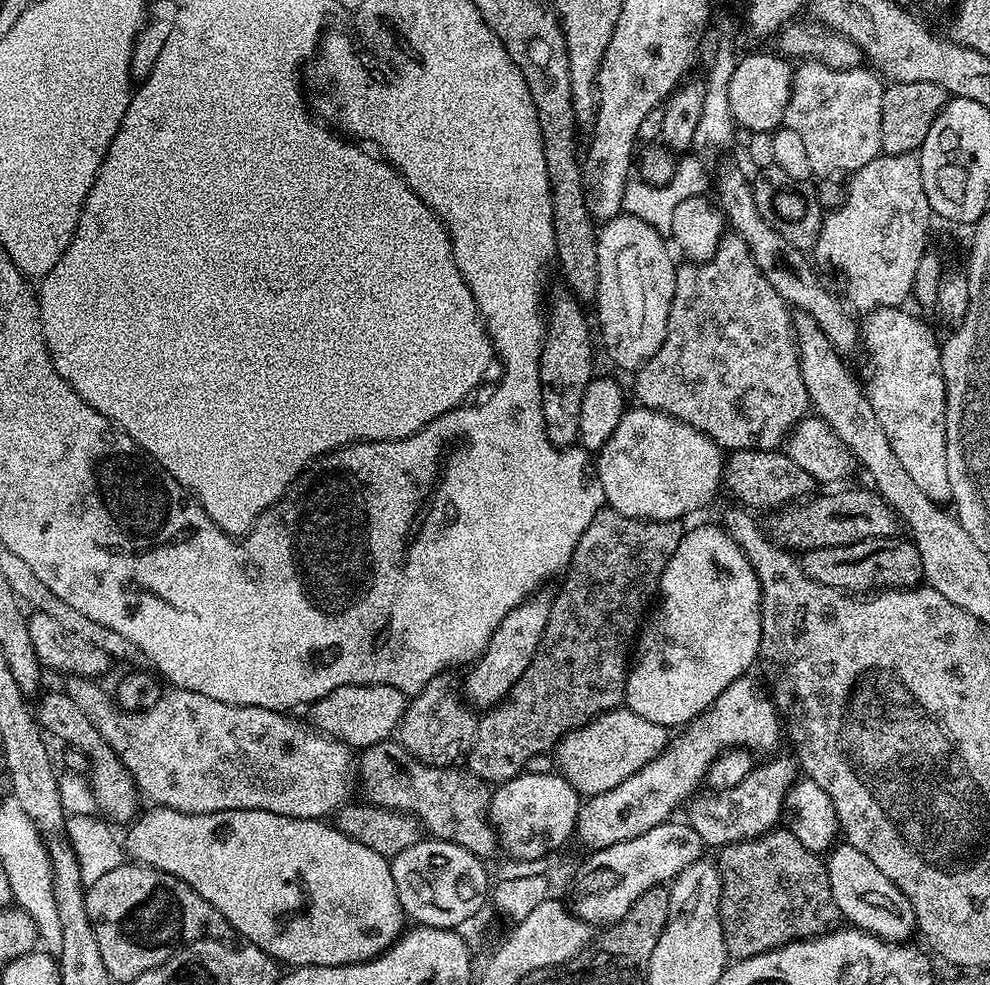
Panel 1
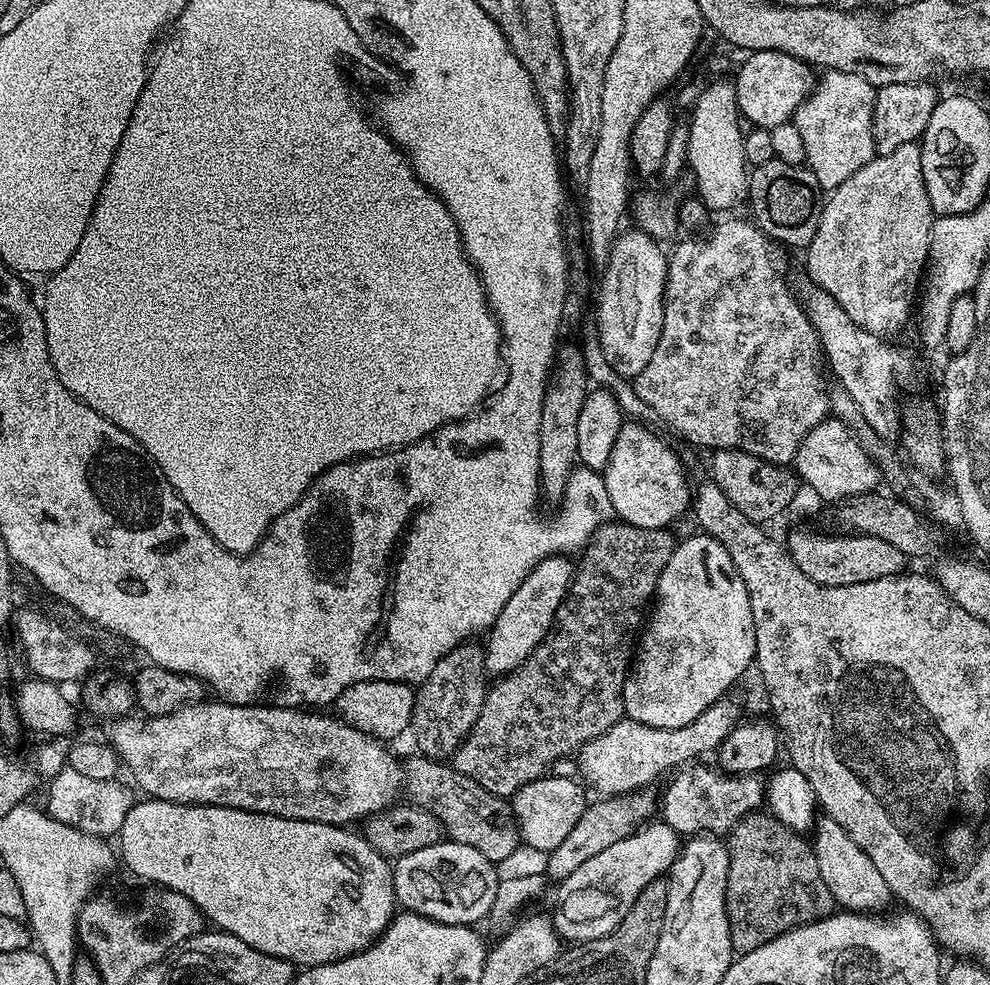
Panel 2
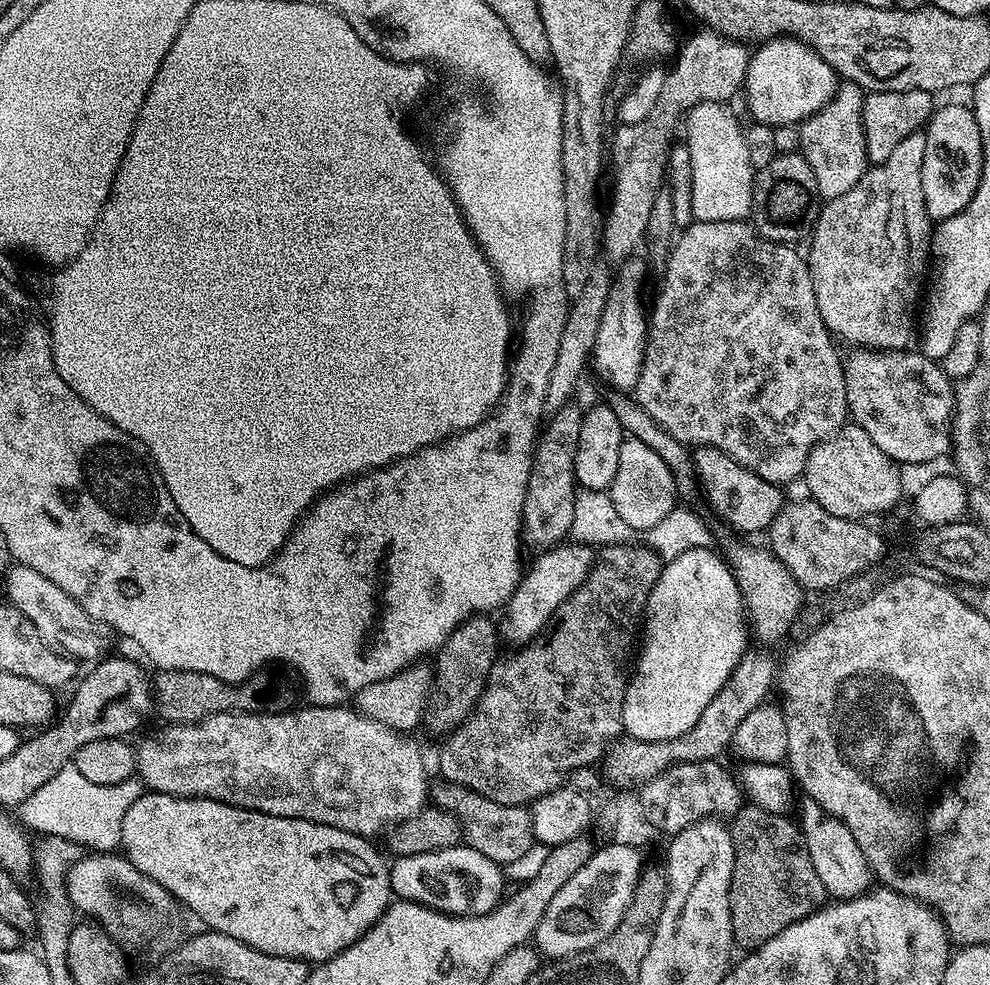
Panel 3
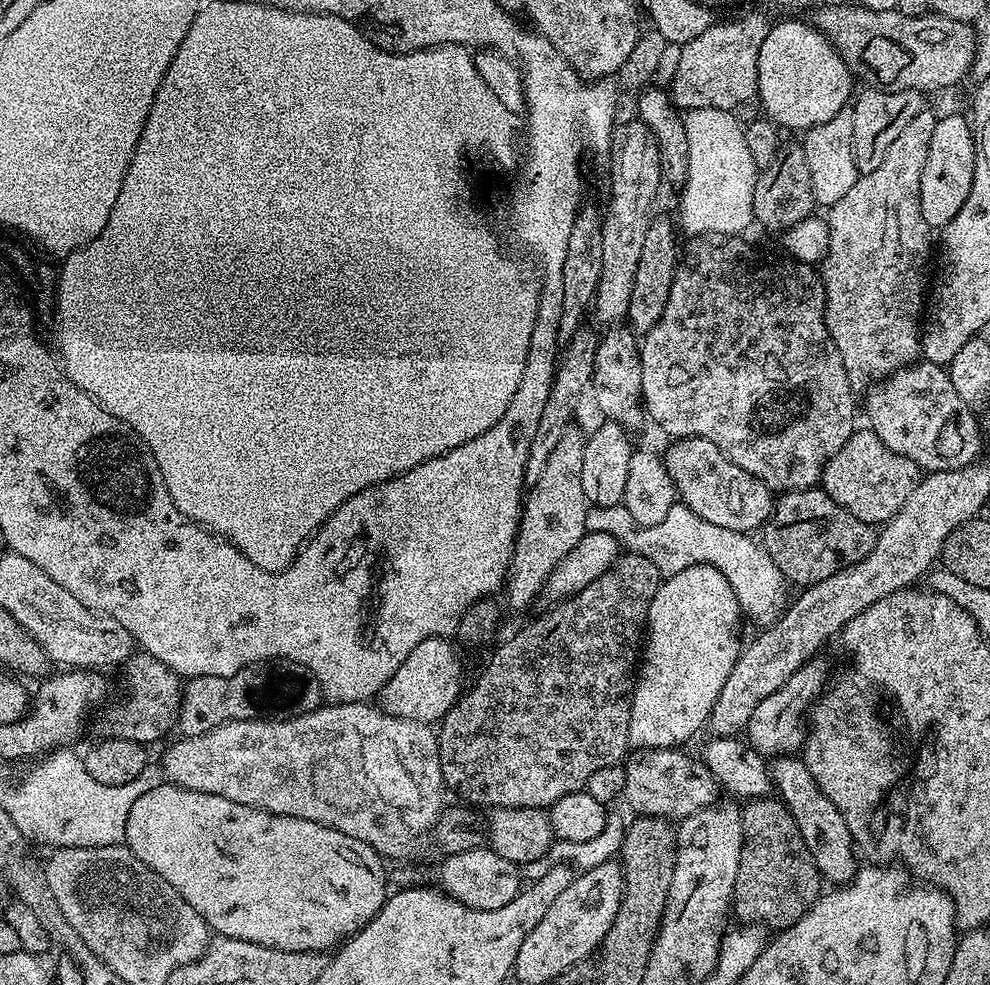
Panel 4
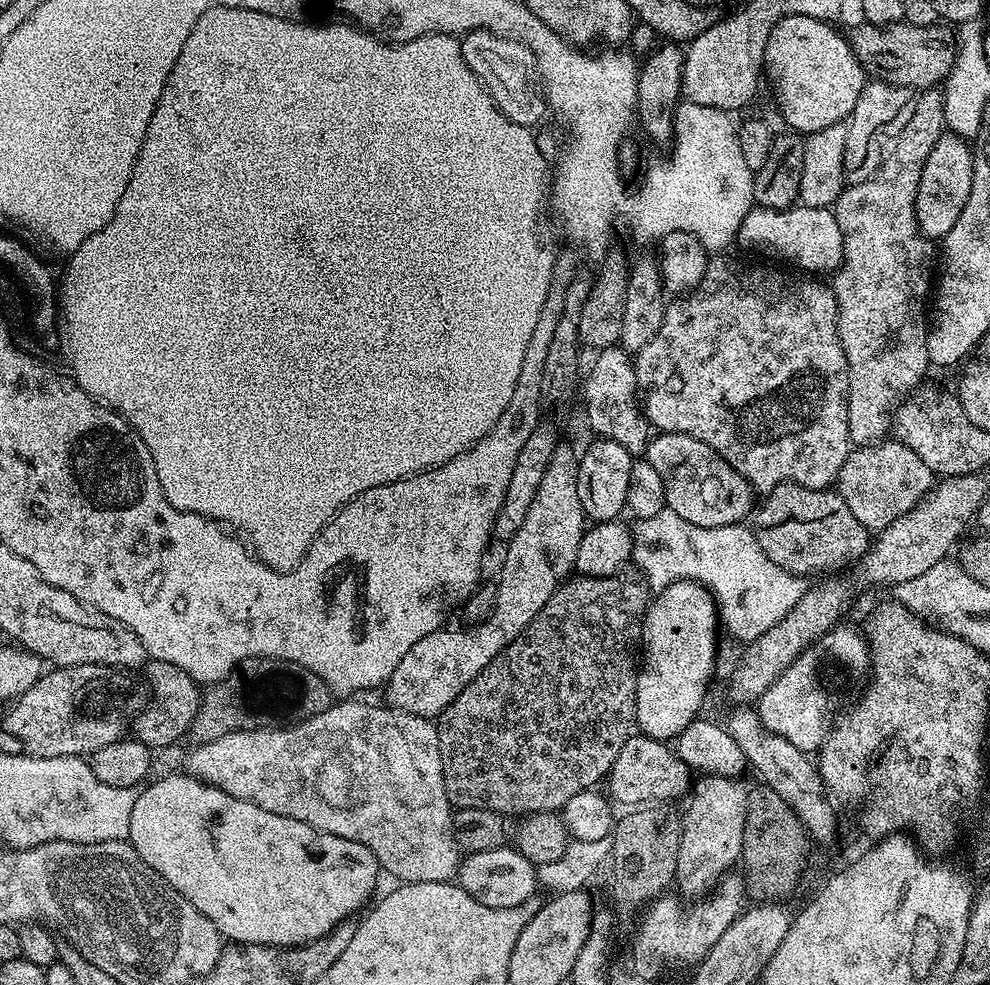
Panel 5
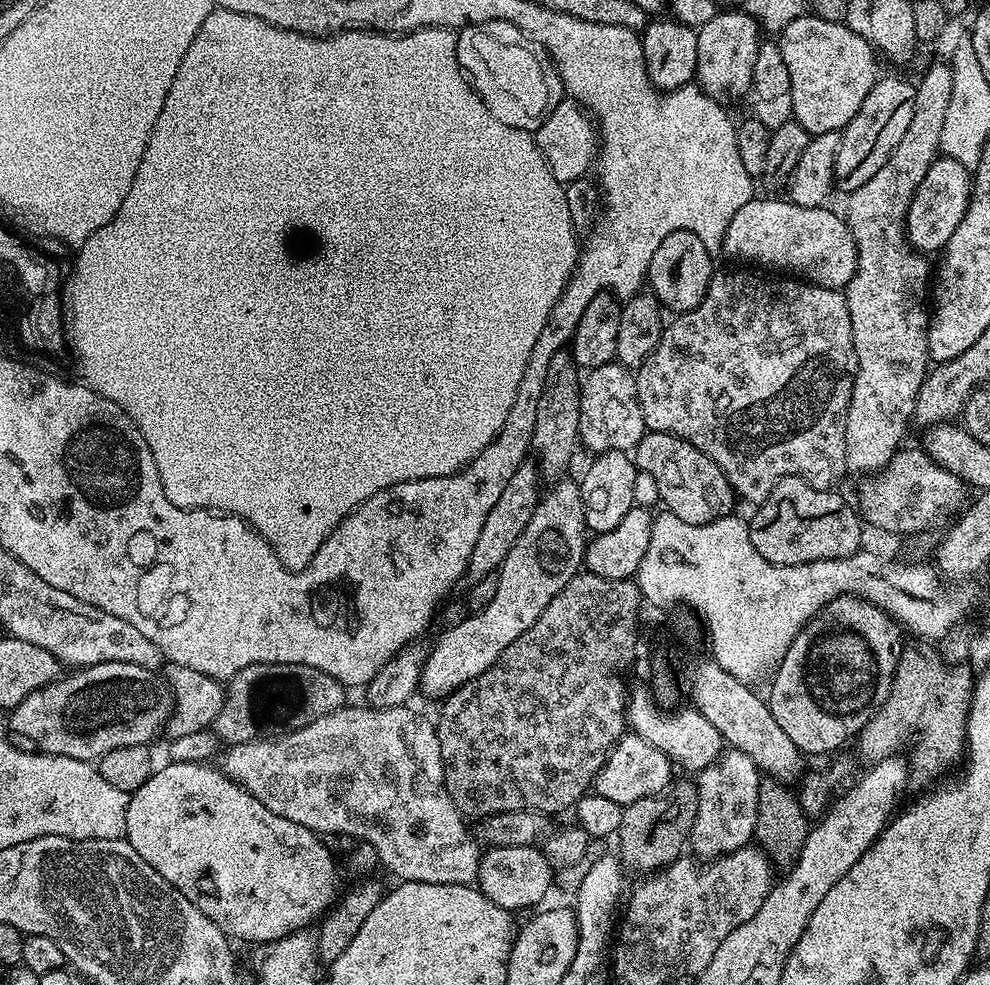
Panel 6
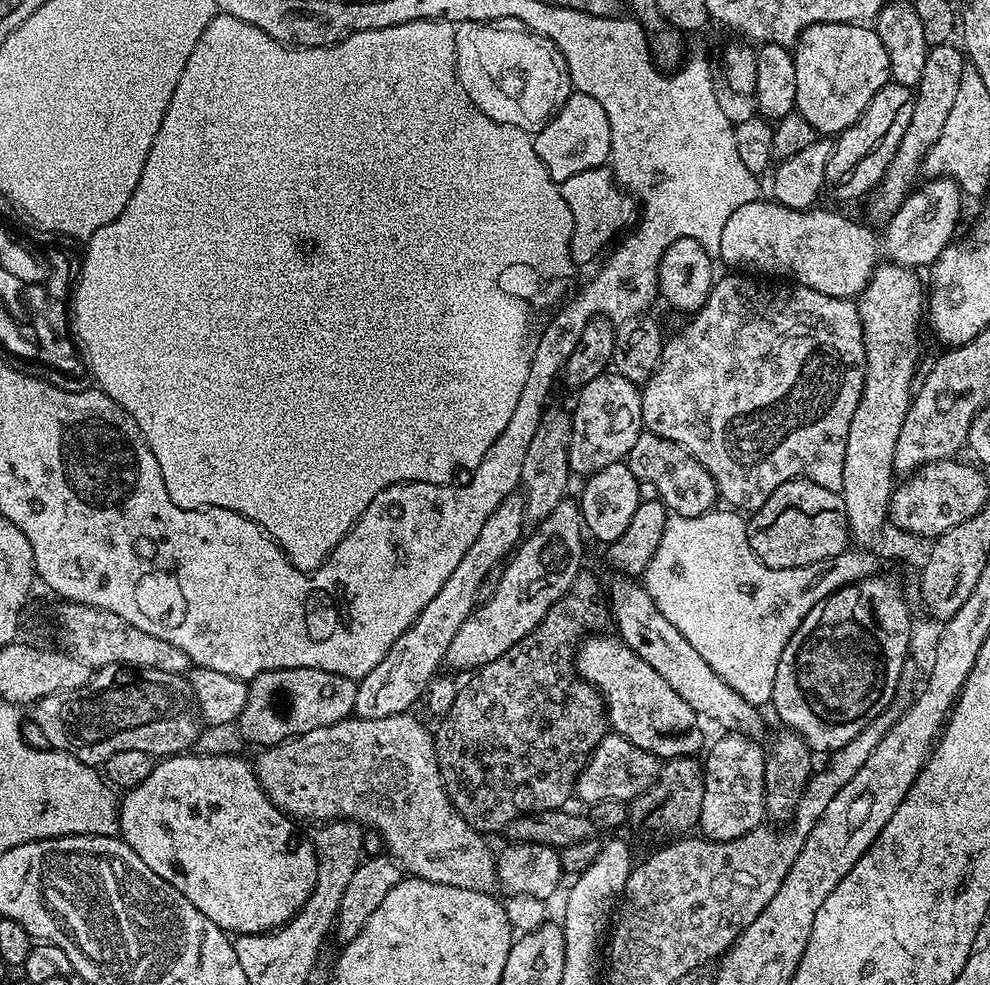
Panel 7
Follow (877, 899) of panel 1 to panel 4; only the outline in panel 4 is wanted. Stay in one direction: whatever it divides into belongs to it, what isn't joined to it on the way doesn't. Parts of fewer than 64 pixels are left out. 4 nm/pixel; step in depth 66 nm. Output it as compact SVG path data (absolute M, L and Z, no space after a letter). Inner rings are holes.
M781 754L775 757L770 764L770 775L779 799L783 800L790 810L794 822L798 822L798 830L806 842L806 850L810 850L821 877L827 883L829 880L829 885L832 886L849 883L858 871L858 852L852 843L846 818L842 818L838 806L834 806L834 802L830 802L826 794L822 794L818 782L814 782L814 776L810 774L810 770L806 770L799 755Z

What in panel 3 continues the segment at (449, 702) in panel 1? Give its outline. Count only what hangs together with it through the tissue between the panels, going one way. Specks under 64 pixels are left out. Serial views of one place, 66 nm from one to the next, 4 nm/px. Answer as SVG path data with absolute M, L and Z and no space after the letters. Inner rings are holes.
M488 614L467 616L435 653L432 693L426 709L426 724L434 731L449 733L467 720L469 714L476 708L492 665L498 659L496 647L502 644L497 621L495 624L492 618Z

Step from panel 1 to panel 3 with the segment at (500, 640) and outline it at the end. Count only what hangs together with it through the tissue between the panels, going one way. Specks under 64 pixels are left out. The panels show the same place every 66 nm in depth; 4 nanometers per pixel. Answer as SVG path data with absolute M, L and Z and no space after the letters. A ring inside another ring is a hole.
M561 542L554 548L545 548L539 553L540 556L532 564L532 569L525 571L520 578L518 587L512 589L512 596L508 603L503 605L504 624L502 620L502 636L505 641L513 640L513 645L523 646L529 640L537 639L548 627L548 623L552 621L552 615L558 610L558 606L562 602L566 602L566 598L570 598L570 594L574 594L574 590L578 590L578 586L582 586L582 582L588 577L594 563L594 548L591 544L581 544L579 542Z

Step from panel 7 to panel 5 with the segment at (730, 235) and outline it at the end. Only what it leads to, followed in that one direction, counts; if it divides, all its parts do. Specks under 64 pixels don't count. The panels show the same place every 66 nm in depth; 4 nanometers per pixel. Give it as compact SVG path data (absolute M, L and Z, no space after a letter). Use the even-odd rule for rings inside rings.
M945 134L934 142L934 150L930 150L930 158L926 158L916 195L916 221L921 234L933 242L943 241L944 236L950 234L950 226L958 222L958 214L962 214L962 206L966 206L966 198L970 198L970 186L974 182L973 155L967 139ZM753 206L740 227L738 244L744 248L753 248L764 256L785 260L786 263L793 264L788 266L804 274L835 273L844 260L844 235L842 230L838 230L836 214L832 208Z

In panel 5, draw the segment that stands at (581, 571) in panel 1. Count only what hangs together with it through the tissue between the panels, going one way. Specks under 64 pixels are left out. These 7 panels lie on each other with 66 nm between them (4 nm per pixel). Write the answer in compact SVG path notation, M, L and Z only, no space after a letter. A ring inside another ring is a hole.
M628 566L613 576L599 578L572 578L560 585L552 596L552 603L542 606L540 613L526 626L526 630L510 646L506 646L489 662L470 682L468 686L438 717L440 734L440 757L442 758L442 774L448 800L456 808L489 808L502 812L513 818L523 818L533 812L559 813L574 798L574 794L582 794L595 789L596 784L605 779L614 766L614 758L626 746L628 739L634 734L636 725L635 698L636 674L638 671L638 645L641 643L640 630L642 621L650 603L650 589L643 572Z

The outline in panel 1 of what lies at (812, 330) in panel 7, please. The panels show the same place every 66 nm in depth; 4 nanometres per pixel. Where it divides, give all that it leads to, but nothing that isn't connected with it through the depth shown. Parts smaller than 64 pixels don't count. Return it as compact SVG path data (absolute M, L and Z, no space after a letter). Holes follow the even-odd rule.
M724 234L720 238L720 245L708 261L700 263L684 262L676 269L676 281L674 282L674 298L670 306L670 318L666 338L654 354L635 373L636 396L641 405L652 408L655 412L664 412L673 416L675 420L686 422L700 432L704 432L714 443L725 450L739 450L742 448L760 448L764 452L779 449L788 439L789 432L809 415L810 405L808 402L808 391L806 382L802 382L802 370L800 369L800 353L796 351L796 333L794 331L794 320L790 315L789 305L784 303L783 298L766 282L762 270L754 262L754 258L744 239L735 234Z

